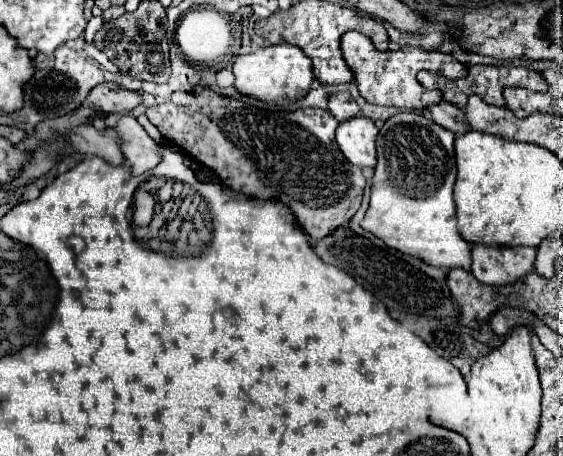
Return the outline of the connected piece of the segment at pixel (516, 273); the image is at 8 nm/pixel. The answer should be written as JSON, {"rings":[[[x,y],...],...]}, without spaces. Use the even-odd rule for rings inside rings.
{"rings":[[[472,246],[472,274],[488,286],[512,284],[534,270],[536,248]]]}

